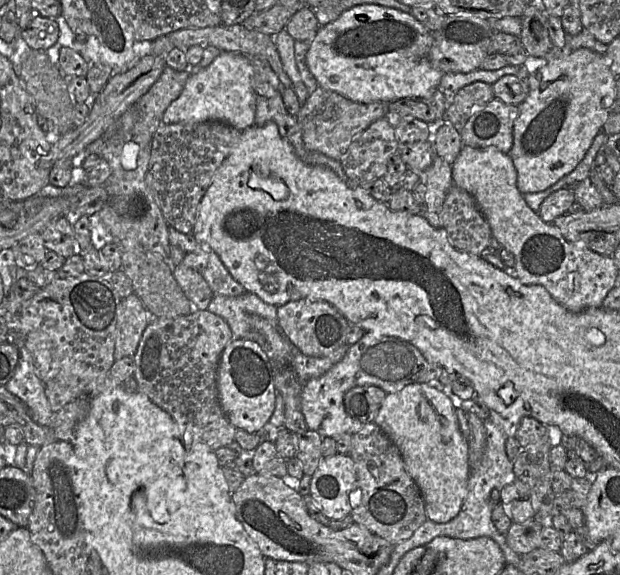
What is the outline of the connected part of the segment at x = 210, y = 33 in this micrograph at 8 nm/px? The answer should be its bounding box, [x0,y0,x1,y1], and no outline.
[167,24,292,88]

